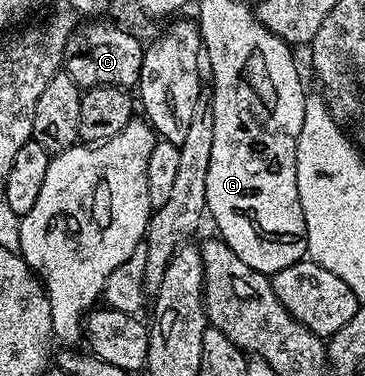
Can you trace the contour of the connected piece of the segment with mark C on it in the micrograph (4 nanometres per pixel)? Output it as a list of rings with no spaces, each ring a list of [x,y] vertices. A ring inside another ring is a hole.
[[[92,24],[85,32],[79,32],[68,37],[71,51],[64,57],[62,71],[74,78],[81,90],[102,86],[132,90],[139,85],[145,50],[143,43],[139,44],[126,29],[115,28],[112,24]]]

